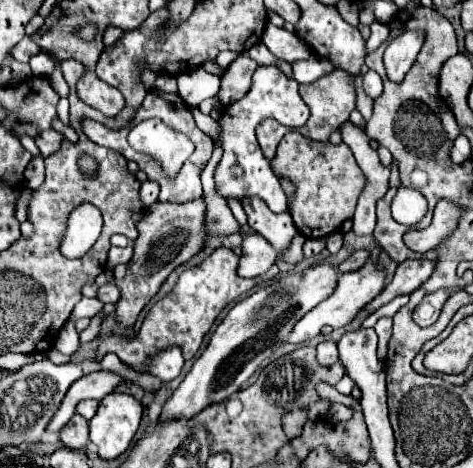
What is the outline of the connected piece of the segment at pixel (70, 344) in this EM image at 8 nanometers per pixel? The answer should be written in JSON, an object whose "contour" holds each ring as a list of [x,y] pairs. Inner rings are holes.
{"contour":[[[66,322],[58,334],[58,340],[54,342],[54,348],[62,354],[74,354],[78,350],[78,332],[74,328],[74,322]]]}

